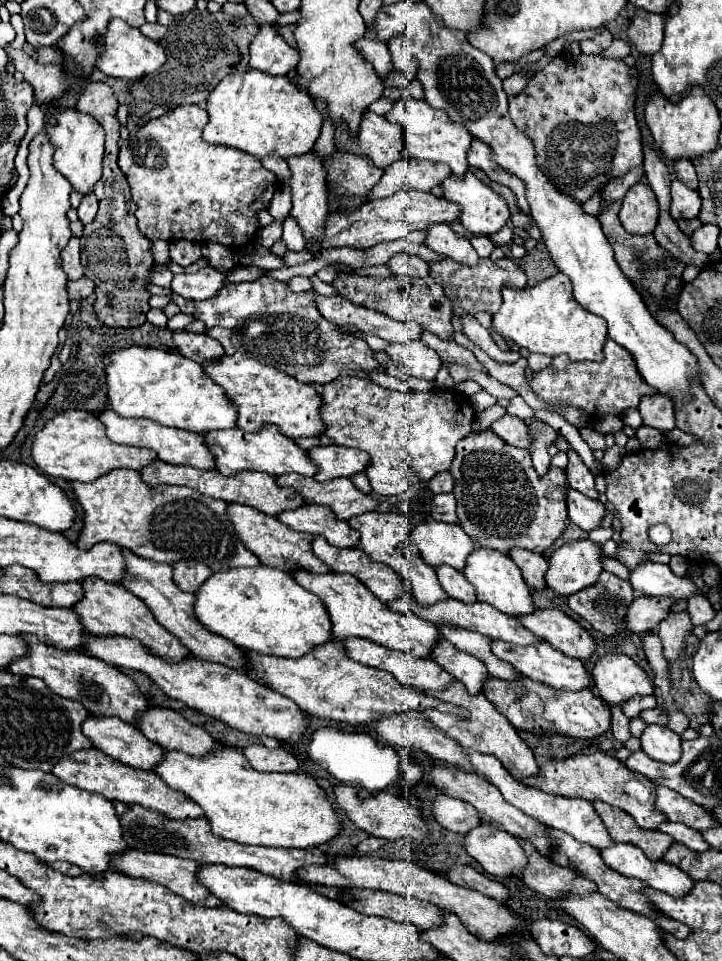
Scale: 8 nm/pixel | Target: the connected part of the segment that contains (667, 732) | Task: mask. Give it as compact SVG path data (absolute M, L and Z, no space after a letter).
M647 725L641 739L641 749L655 761L675 763L681 757L681 737L665 725Z

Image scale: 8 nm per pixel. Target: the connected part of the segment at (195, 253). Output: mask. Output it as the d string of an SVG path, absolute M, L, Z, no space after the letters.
M173 241L171 243L171 261L187 267L201 257L201 245L195 241Z

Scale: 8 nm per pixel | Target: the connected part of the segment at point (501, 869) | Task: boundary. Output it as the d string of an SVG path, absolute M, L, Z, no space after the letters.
M477 825L465 835L465 851L491 875L519 875L525 867L525 853L517 837L493 829L491 825Z

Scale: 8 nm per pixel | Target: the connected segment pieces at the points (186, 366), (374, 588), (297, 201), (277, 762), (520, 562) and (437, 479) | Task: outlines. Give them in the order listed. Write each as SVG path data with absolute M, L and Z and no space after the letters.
M131 345L125 349L113 349L105 353L105 377L107 377L107 399L109 407L117 411L121 417L143 417L157 421L167 427L177 427L193 433L207 433L213 429L229 429L235 427L237 411L233 403L225 397L225 391L217 387L209 377L203 375L201 365L181 357L179 353L169 353L155 347L139 347Z
M315 535L311 547L313 553L335 573L349 573L357 577L383 603L397 599L401 593L407 593L411 589L409 583L405 583L405 579L397 571L389 569L383 563L371 561L371 557L367 557L357 547L353 549L333 547L321 535Z
M313 149L309 153L303 153L301 157L287 157L289 171L291 171L289 187L291 187L291 193L293 193L291 215L301 225L307 243L323 235L323 221L325 221L325 217L329 213L327 189L325 189L325 165L321 165L321 161L325 161L325 159L319 157Z
M249 745L243 749L243 755L251 763L251 767L257 771L285 771L285 773L291 771L293 773L299 767L297 759L291 753L283 749L269 749L265 745Z
M511 549L509 557L517 563L517 567L523 573L525 583L531 589L541 589L545 587L545 571L547 571L547 561L543 555L537 555L527 549Z
M443 471L443 473L435 475L435 477L427 483L427 487L429 487L435 495L437 495L437 493L449 493L449 491L453 491L453 477L451 477L449 471Z

